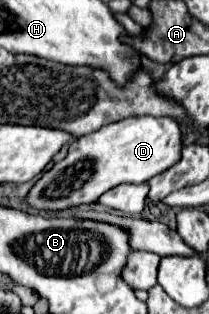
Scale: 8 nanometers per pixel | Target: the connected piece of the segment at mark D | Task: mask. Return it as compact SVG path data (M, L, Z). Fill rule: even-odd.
M137 116L137 118L125 118L119 122L113 122L93 134L87 134L87 136L73 140L73 144L69 146L67 158L57 162L31 188L31 192L27 194L27 204L33 208L39 208L39 210L63 210L63 208L83 204L83 198L91 198L93 202L97 202L103 192L107 192L119 184L125 184L125 182L139 184L139 182L145 182L157 174L165 172L165 168L173 166L181 158L181 148L183 148L181 146L181 130L179 130L179 120L175 120L175 118Z

